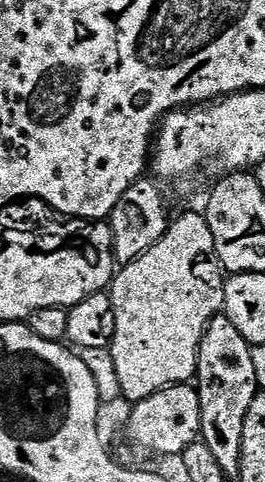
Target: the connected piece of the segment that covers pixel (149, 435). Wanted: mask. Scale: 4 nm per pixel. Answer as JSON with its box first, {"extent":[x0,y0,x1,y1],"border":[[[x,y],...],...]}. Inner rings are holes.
{"extent":[126,385,200,456],"border":[[[190,385],[166,387],[162,391],[152,393],[147,399],[129,408],[130,420],[126,427],[130,430],[130,439],[138,447],[146,451],[155,451],[158,455],[181,456],[188,445],[199,442],[200,429],[200,397],[197,390]]]}

